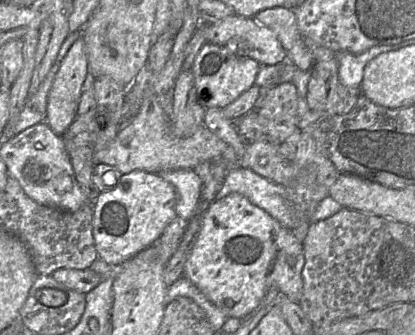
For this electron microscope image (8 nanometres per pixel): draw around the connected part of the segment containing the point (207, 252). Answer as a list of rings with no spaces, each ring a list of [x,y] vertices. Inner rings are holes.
[[[239,193],[215,200],[203,214],[200,231],[184,265],[187,277],[228,318],[244,319],[254,310],[270,288],[276,288],[289,300],[298,302],[302,293],[304,253],[292,231],[282,226],[261,208]]]

